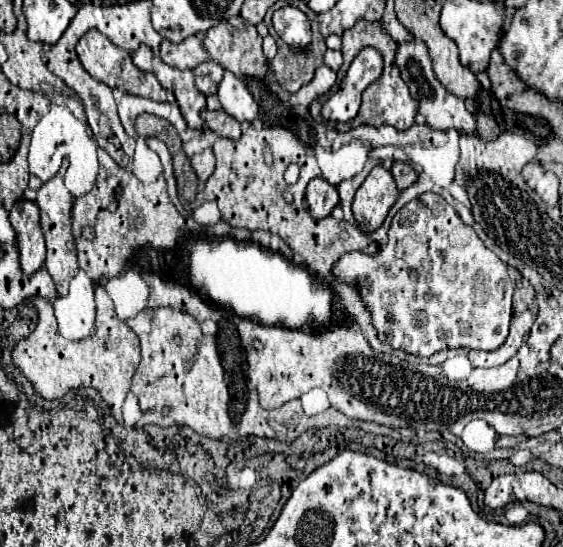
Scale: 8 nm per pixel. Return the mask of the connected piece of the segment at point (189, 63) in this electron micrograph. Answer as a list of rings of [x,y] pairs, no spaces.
[[[189,36],[181,44],[173,44],[169,40],[161,42],[161,60],[179,70],[193,70],[195,66],[209,60],[203,42],[199,36]]]

